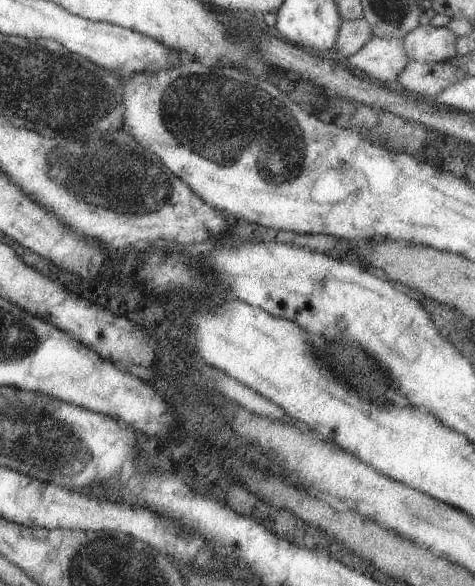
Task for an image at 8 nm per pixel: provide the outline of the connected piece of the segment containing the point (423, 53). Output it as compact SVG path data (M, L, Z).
M416 26L406 36L402 36L402 50L410 62L440 64L456 56L456 36L448 28Z

